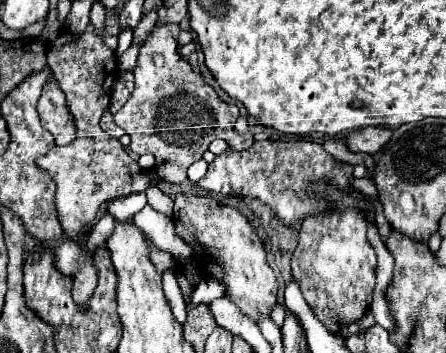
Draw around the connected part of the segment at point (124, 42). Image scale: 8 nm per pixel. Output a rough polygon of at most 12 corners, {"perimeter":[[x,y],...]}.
{"perimeter":[[126,28],[118,34],[116,56],[130,48],[132,28]]}

